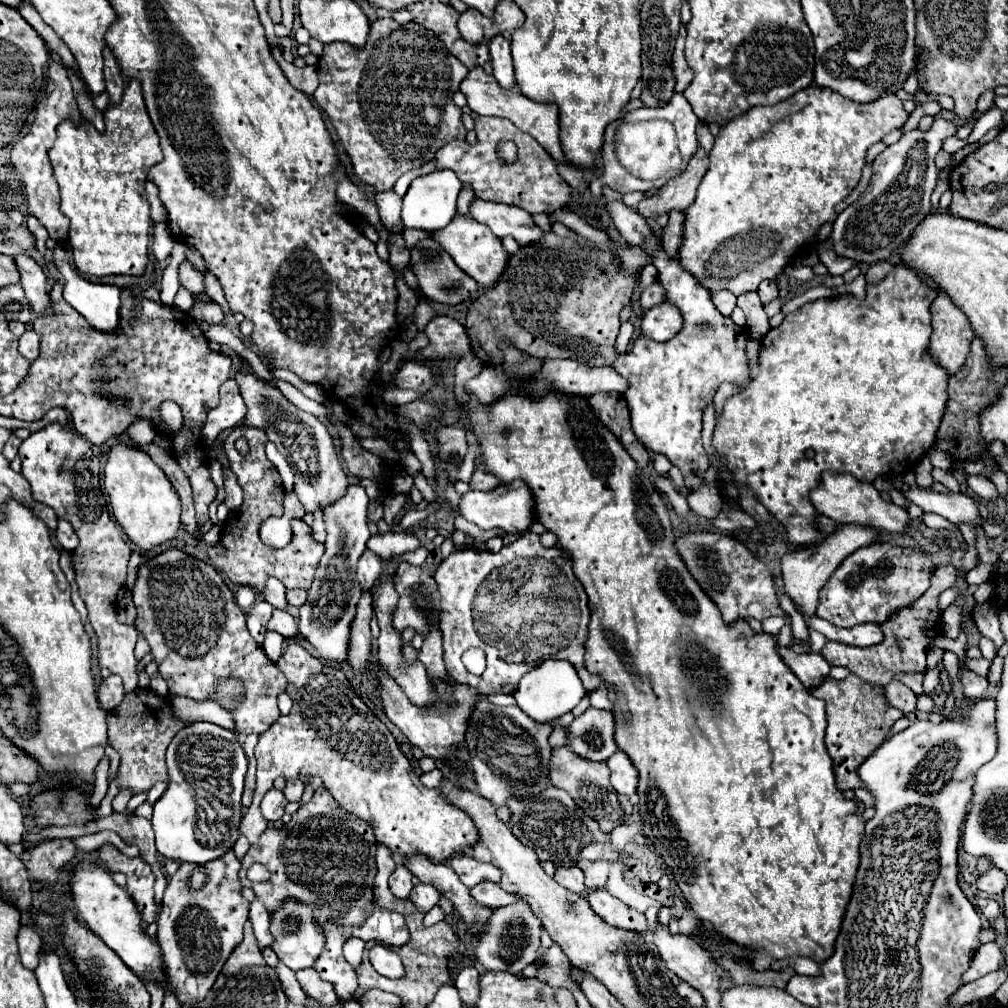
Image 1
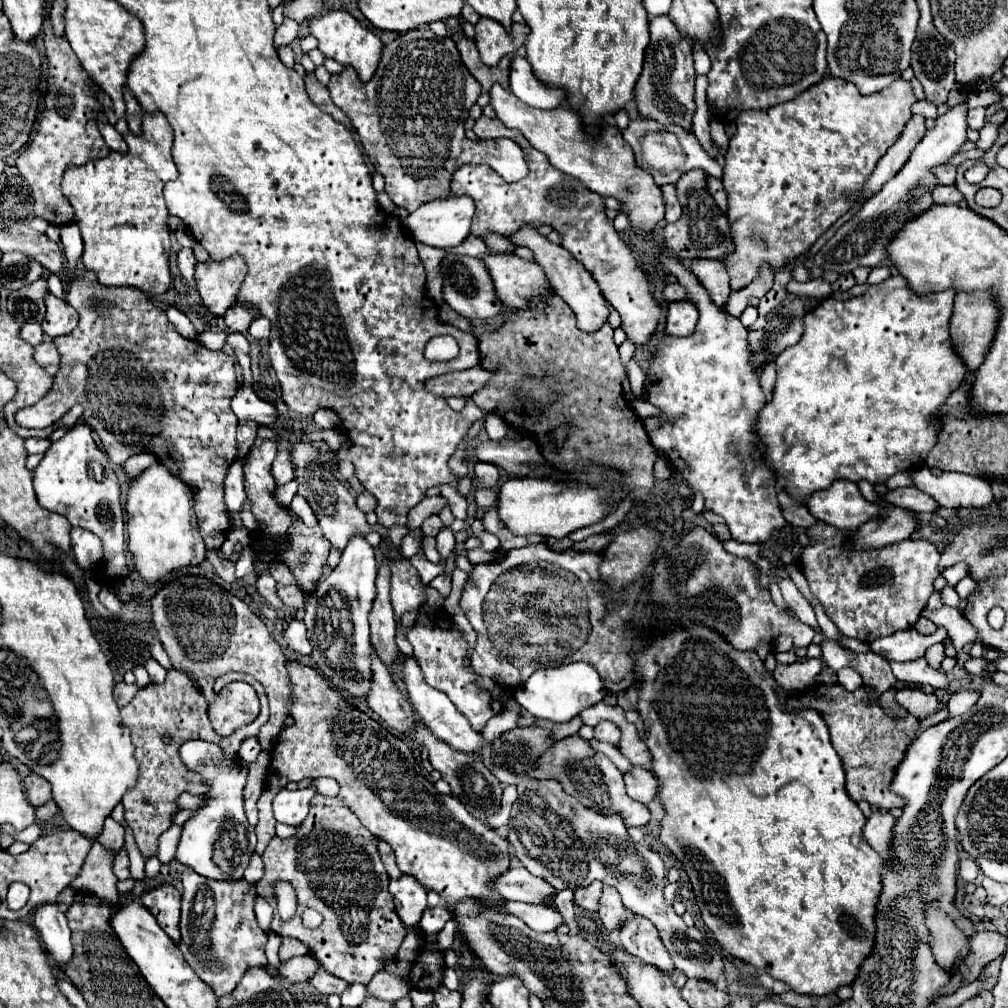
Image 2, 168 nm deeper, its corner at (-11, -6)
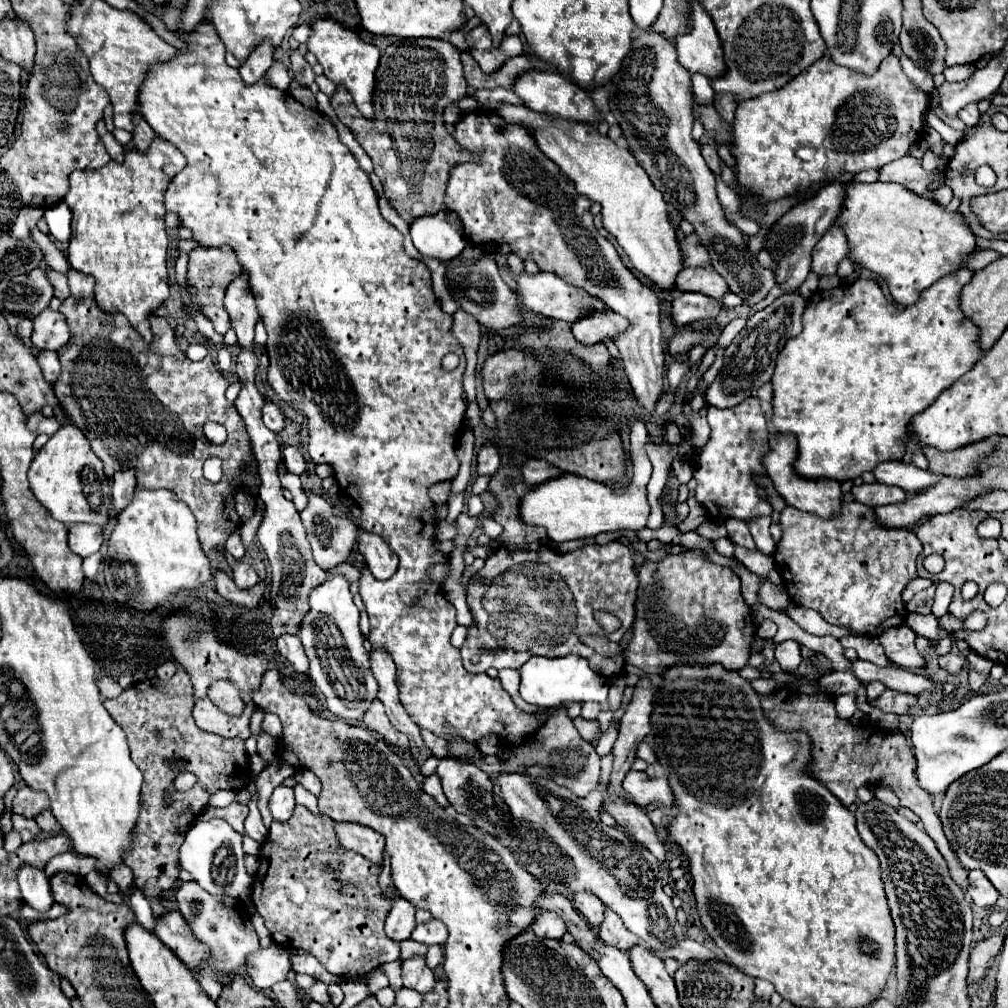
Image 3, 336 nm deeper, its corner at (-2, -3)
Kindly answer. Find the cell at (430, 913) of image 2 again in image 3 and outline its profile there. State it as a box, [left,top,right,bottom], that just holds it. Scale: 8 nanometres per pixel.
[411,919,449,945]

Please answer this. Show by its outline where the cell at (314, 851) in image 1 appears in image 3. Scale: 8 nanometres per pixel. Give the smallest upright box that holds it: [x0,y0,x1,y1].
[251,805,399,979]

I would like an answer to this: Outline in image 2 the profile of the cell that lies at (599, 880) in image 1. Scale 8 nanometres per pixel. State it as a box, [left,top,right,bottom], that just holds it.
[598,886,630,932]

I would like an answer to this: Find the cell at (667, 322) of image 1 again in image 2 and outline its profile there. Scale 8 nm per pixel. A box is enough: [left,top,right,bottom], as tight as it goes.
[666,300,698,336]

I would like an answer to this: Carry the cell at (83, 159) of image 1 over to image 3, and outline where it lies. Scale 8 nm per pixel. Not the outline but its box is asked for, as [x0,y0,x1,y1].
[63,137,185,343]

